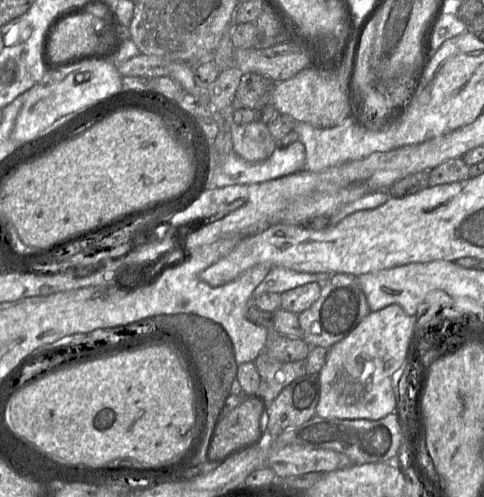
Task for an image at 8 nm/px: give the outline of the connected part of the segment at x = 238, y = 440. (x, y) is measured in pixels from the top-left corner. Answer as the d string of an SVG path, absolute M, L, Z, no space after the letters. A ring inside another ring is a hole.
M241 395L239 403L218 425L212 439L209 457L221 462L235 452L255 444L263 430L264 410L253 396Z

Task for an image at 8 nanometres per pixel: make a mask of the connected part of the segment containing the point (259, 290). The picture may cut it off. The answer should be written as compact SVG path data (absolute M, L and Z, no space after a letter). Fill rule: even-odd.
M272 267L266 277L258 284L253 292L253 303L255 304L255 298L260 296L263 293L272 292L281 294L287 290L294 289L296 287L317 282L321 286L331 277L332 274L328 273L307 273L307 272L298 272L292 269L285 267Z

